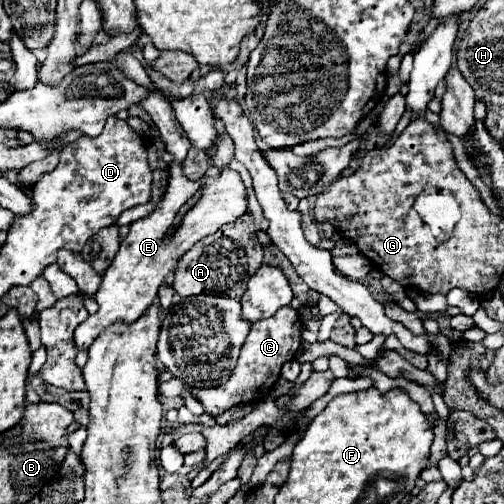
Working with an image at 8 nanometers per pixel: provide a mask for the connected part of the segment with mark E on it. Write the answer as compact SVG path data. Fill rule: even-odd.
M124 51L116 57L116 65L120 67L120 71L136 81L138 85L144 85L148 87L152 93L148 95L148 99L142 103L142 107L146 109L146 113L152 117L152 121L156 123L158 131L160 131L160 137L166 145L166 149L170 149L170 155L172 155L172 165L170 165L170 179L168 179L168 187L166 187L166 193L162 197L162 203L160 207L150 213L148 217L144 219L138 219L130 225L130 233L128 237L120 243L120 249L114 257L114 263L106 269L106 273L102 275L102 285L100 289L96 291L94 299L98 301L100 309L96 315L90 315L82 325L78 325L76 333L74 333L74 339L76 339L76 347L78 349L88 349L90 343L110 325L114 325L116 321L124 321L124 323L132 323L136 321L158 297L158 287L162 285L162 281L174 271L176 263L182 259L182 255L194 245L198 243L200 239L208 237L208 235L214 235L222 225L226 223L234 223L240 215L246 213L246 205L248 205L248 195L246 195L246 187L240 179L238 173L234 171L222 171L222 183L220 187L202 187L198 183L196 187L196 181L188 181L186 175L182 173L182 163L188 155L188 149L190 149L190 141L186 139L186 133L182 129L182 125L174 119L174 113L172 113L172 107L170 103L166 101L166 97L156 91L156 87L150 83L150 77L146 75L142 63L132 57L130 51ZM228 189L236 189L238 191L238 203L236 207L232 205L232 201L228 201L228 195L226 191ZM200 191L200 199L194 203L194 207L184 213L184 217L180 219L180 223L176 225L176 215L180 211L180 207L194 197L194 193Z

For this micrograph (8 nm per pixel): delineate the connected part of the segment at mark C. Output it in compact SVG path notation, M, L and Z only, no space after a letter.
M282 307L276 311L276 315L272 315L270 319L264 319L262 323L254 323L244 345L240 351L240 359L236 369L232 371L230 379L214 389L190 389L190 393L202 403L204 411L210 417L218 417L220 413L246 403L246 401L254 401L254 399L264 399L268 397L270 389L274 387L274 383L280 377L280 369L284 363L292 361L302 345L302 323L300 317L294 309L290 307Z

